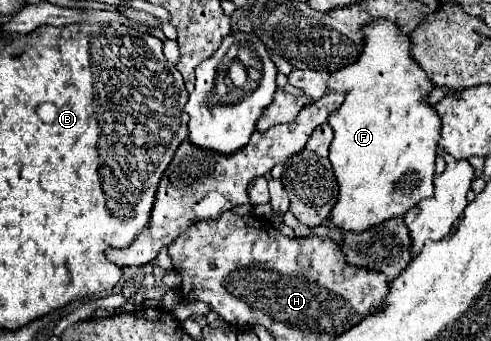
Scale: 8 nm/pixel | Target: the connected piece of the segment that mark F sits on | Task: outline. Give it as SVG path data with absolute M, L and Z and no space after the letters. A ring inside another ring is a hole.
M370 20L370 24L364 24L364 48L356 64L344 66L328 78L328 92L344 92L344 104L328 118L328 124L334 128L330 162L340 186L338 202L330 214L336 226L362 232L388 218L404 216L420 200L434 194L434 160L442 126L440 114L428 104L428 92L434 86L420 64L412 60L410 36L400 36L392 20Z

